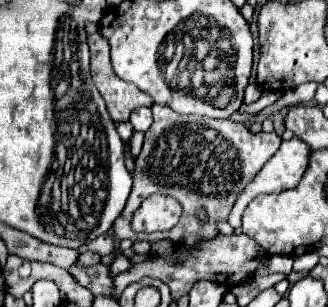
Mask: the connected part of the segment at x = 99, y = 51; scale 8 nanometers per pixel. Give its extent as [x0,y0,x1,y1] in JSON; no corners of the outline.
[87,34,153,122]

